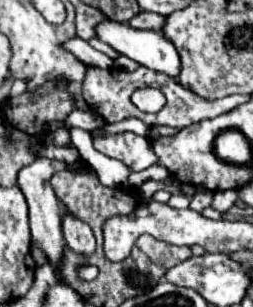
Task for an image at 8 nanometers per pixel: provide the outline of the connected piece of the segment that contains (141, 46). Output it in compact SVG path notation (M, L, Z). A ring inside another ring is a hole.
M104 21L96 27L96 33L100 41L108 43L128 59L168 77L180 75L180 55L164 33L140 31L116 21Z

